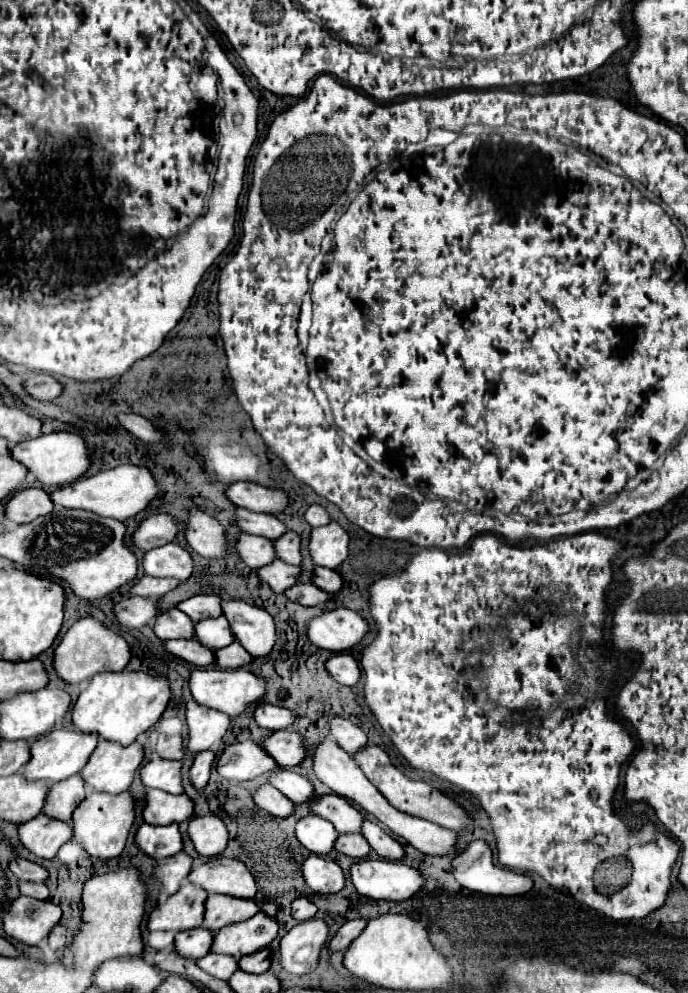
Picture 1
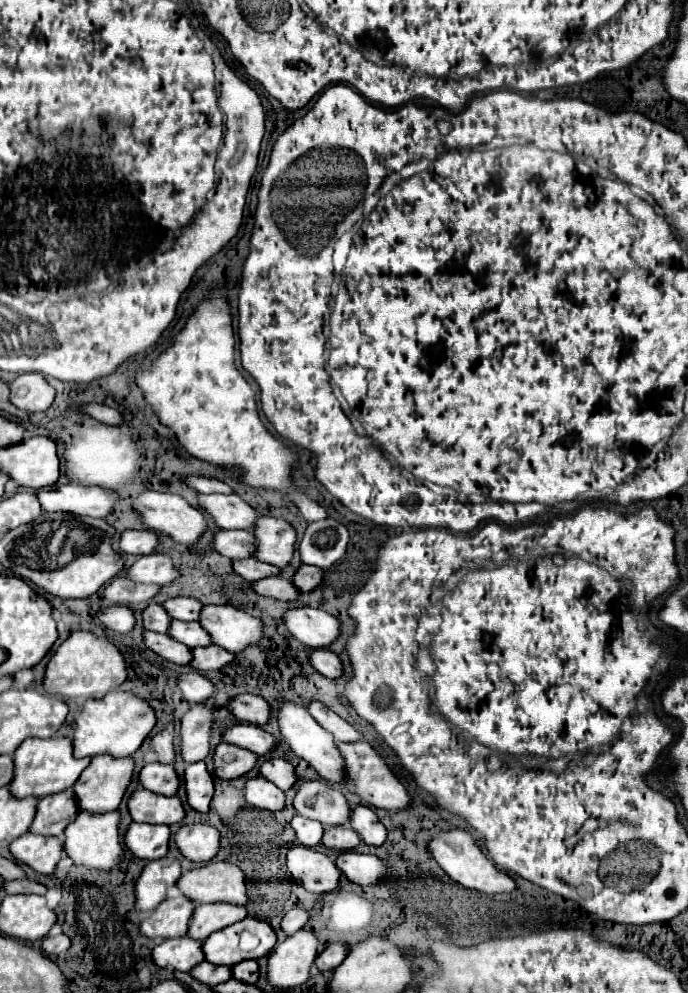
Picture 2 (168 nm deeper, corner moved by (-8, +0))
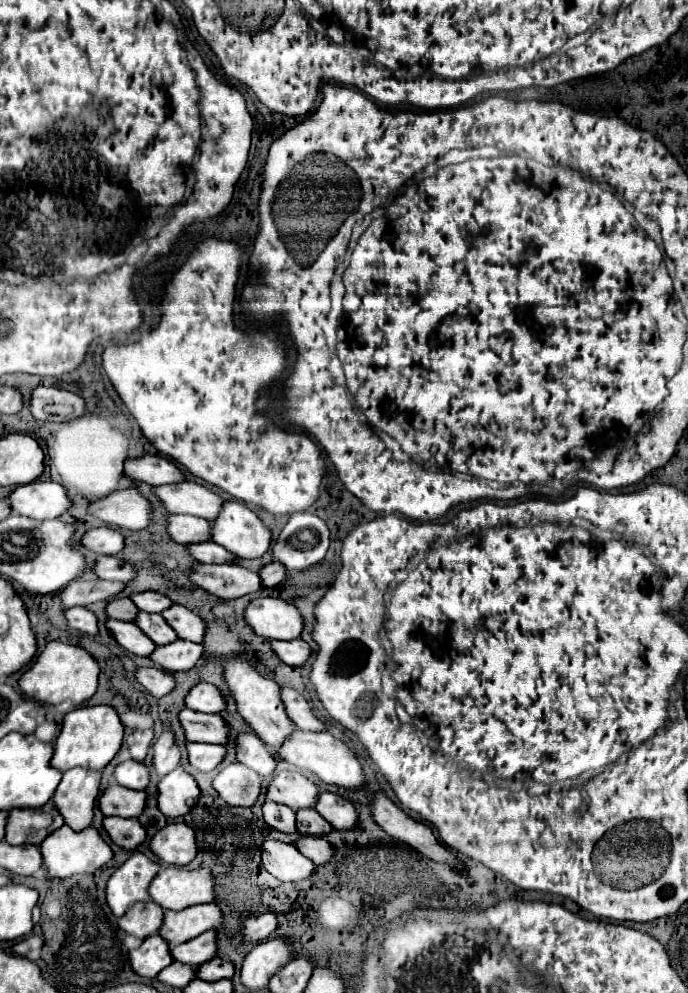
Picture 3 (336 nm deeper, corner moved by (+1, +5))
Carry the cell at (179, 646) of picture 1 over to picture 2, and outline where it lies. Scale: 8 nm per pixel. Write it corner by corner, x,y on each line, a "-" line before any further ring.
144,632
144,644
146,648
150,648
154,654
158,654
160,658
174,662
174,664
188,664
190,658
190,648
172,640
168,634
158,634
158,632

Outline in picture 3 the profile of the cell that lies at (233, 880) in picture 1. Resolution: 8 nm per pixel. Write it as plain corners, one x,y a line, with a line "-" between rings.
163,867
151,881
149,895
169,911
181,911
197,903
215,901
215,877
211,869

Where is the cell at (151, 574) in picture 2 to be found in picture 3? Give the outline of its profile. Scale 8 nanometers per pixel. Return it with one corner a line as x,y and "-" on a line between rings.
99,557
97,565
95,565
95,573
101,579
111,579
111,581
123,581
129,583
131,579
135,579
137,569
117,557

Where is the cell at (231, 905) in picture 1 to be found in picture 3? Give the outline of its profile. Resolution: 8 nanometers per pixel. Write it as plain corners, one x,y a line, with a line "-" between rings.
215,903
193,905
181,911
167,911
159,933
173,945
181,945
203,931
215,929
223,923
223,911

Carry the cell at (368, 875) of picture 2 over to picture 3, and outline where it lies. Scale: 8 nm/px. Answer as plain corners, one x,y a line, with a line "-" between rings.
301,837
297,843
295,843
303,853
305,857
309,857
315,865
323,865
323,863
329,863
335,855
335,847
323,839
323,837

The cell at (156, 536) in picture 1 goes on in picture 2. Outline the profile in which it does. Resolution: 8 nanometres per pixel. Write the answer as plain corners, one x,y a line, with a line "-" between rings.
124,530
120,534
120,552
132,554
132,556
144,556
150,554
158,546
158,534
150,530

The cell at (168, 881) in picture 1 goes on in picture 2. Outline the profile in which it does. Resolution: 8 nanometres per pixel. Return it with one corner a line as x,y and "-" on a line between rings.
172,856
150,860
134,884
136,910
140,914
152,912
156,904
160,904
166,898
166,890
176,884
180,874
180,862

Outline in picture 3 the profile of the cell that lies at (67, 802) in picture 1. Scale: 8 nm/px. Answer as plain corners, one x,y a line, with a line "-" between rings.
47,803
43,807
21,807
11,809
9,823
7,823
7,835
5,841
11,845
23,845
23,843
35,843
39,845
53,829
49,829
55,823
57,809
53,803

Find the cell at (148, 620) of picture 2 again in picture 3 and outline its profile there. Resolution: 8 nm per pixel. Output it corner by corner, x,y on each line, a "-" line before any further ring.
113,599
107,605
107,613
111,619
119,619
119,621
135,621
137,619
137,605
131,599

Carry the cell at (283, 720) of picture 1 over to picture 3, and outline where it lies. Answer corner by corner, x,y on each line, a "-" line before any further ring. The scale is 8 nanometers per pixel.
209,683
195,685
185,697
185,705
201,713
221,713
227,709
225,695
215,685
209,685

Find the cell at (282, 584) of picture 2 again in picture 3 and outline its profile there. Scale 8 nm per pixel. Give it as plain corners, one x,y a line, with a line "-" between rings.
199,563
195,565
189,577
193,579
195,585
221,599
237,599
261,591
259,573
249,571
235,563
223,563
223,565

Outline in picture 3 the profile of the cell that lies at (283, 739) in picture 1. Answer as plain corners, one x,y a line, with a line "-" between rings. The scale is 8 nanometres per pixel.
183,709
179,713
181,725
185,729
187,741
201,741
201,743
219,743
227,745
231,727
221,715
207,715
207,713
197,713
191,709

